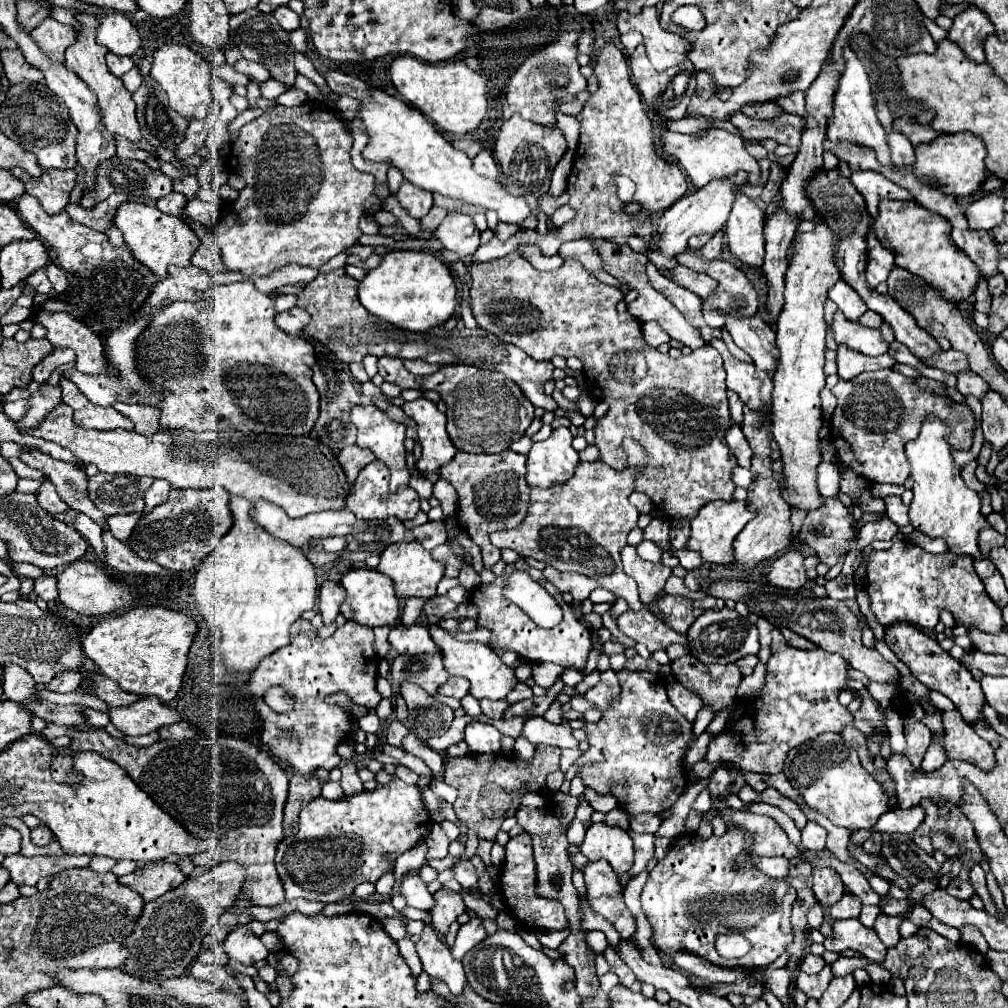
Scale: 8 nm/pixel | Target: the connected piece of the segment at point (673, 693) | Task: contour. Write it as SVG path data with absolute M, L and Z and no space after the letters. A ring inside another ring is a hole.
M671 678L671 680L667 682L667 694L669 694L671 704L673 704L689 722L695 722L695 716L697 716L699 708L703 706L703 698L701 698L697 692L693 692L693 690L685 688L683 684L679 684L675 678Z

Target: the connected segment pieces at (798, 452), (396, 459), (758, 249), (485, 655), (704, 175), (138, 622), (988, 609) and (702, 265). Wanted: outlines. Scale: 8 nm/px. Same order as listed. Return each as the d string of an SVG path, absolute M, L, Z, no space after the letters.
M817 220L817 228L807 234L795 236L795 254L785 274L785 308L777 320L777 348L781 352L779 368L773 376L773 408L771 408L771 434L781 450L783 476L781 490L785 500L799 510L815 510L823 498L817 490L817 466L821 462L821 400L819 392L825 388L825 334L827 324L823 306L829 288L841 278L837 272L833 252L837 238L829 228Z
M369 404L369 406L353 406L351 410L351 420L353 424L357 426L359 434L357 434L357 446L361 448L369 448L377 460L381 460L389 472L391 472L391 492L395 492L397 488L409 484L411 480L411 474L405 466L405 446L403 446L403 440L405 440L405 426L399 424L399 422L393 422L389 420L377 406Z
M739 194L733 202L725 234L731 252L749 266L761 266L765 258L765 212L745 194Z
M435 628L431 630L433 640L439 644L441 652L443 652L443 660L445 660L445 668L451 676L461 676L467 678L471 682L471 690L469 694L475 696L477 700L489 698L489 700L503 700L519 682L515 678L513 668L505 666L501 662L501 658L483 642L457 642L455 638L451 638L443 628Z
M711 128L711 130L697 132L697 134L679 134L679 132L665 130L659 140L661 140L663 152L667 152L669 156L675 156L677 158L679 166L687 172L689 180L697 188L709 184L715 178L727 178L737 168L749 172L749 184L755 184L759 180L759 172L761 172L759 170L759 164L757 164L757 160L753 156L749 156L749 152L745 152L743 138L737 136L737 134L731 134L727 130Z
M139 606L95 624L83 640L83 652L99 666L107 678L115 680L125 692L157 696L167 704L177 696L181 688L183 672L187 666L187 652L195 634L197 624L191 616L161 606Z
M907 540L895 542L889 550L873 550L867 564L865 588L871 598L871 608L883 626L901 620L931 630L939 622L943 608L951 610L957 624L967 628L973 626L993 634L1005 626L1001 608L987 596L981 578L973 570L973 560L953 552L931 554Z
M683 252L677 256L679 264L685 264L689 266L691 270L697 270L697 272L705 272L707 276L715 278L719 282L717 286L717 300L705 300L705 308L703 308L703 316L705 316L705 322L709 328L723 328L725 326L725 316L739 316L739 318L751 318L757 314L759 310L759 300L757 300L757 292L755 288L751 286L751 282L745 278L745 274L731 262L727 260L703 260L691 252Z

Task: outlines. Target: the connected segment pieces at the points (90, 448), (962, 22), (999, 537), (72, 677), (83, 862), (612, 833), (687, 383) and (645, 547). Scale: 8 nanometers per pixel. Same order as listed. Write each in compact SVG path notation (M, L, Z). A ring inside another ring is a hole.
M59 404L37 432L29 432L31 436L51 440L67 450L83 464L93 462L99 472L107 474L133 474L133 476L151 476L165 478L173 488L213 488L223 486L229 494L245 496L251 502L267 500L277 504L287 512L289 518L301 518L313 512L323 510L341 510L345 508L345 496L349 494L351 484L347 482L337 458L333 452L323 446L317 438L311 436L275 436L275 434L239 434L239 432L163 432L157 430L151 438L145 438L137 432L113 430L113 432L97 432L77 428L73 422L73 410L67 404Z
M969 6L953 18L953 26L947 32L947 38L959 44L959 48L975 62L985 62L983 42L985 36L993 34L995 28L991 20L975 6Z
M993 528L981 530L981 534L979 534L979 548L981 548L981 552L983 552L983 558L987 558L987 552L989 552L993 546L1003 546L1005 540L1007 540L1007 536L1005 536L1005 534L999 534L999 532L993 530Z
M65 672L59 678L53 678L51 684L47 684L47 690L53 692L75 692L75 688L79 686L79 674L77 672Z
M11 854L5 856L3 866L9 870L11 880L21 886L21 884L29 884L35 886L41 878L57 874L65 868L83 868L87 866L91 860L91 856L33 856L27 858L23 854Z
M593 824L579 850L589 860L607 860L615 872L627 872L633 866L633 840L621 828Z
M515 250L503 260L473 264L469 272L473 278L473 316L479 328L493 332L497 338L509 344L517 344L535 360L551 360L553 356L575 356L581 360L591 396L609 404L607 416L595 426L595 446L601 460L611 468L621 470L627 462L623 438L633 438L639 442L647 450L649 462L647 468L635 476L635 490L647 494L653 504L663 510L665 518L671 522L693 520L701 506L713 500L731 500L735 490L731 470L737 466L737 460L733 460L733 454L725 442L731 416L725 394L725 370L721 356L713 346L705 344L703 348L697 348L681 358L661 354L643 340L643 330L639 334L641 322L633 320L629 312L617 312L617 304L623 300L623 294L617 288L599 282L583 268L583 264L577 264L577 260L571 258L565 259L565 264L555 272L539 272Z
M643 540L643 542L637 545L636 551L639 557L643 560L661 564L661 556L663 556L663 552L661 552L661 548L659 548L655 542Z

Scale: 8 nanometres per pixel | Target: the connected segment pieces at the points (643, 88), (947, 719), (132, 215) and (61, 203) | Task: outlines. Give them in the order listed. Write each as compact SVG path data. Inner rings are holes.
M639 44L629 58L631 64L631 74L635 78L635 84L645 98L647 106L663 116L663 118L673 118L681 120L685 118L685 112L689 108L691 96L695 92L695 68L687 62L677 68L669 68L667 72L655 72L653 66L649 64L649 58L645 56L645 46ZM681 72L689 74L689 84L687 84L687 96L675 96L673 92L673 78Z
M957 710L943 712L945 748L953 760L967 760L973 766L989 772L995 768L995 752L987 740L983 740Z
M123 202L117 208L113 224L123 232L125 244L133 252L133 256L141 264L149 266L149 270L157 278L167 278L167 268L171 264L189 266L191 256L199 246L199 238L195 236L195 232L183 220L179 220L175 216L169 216L169 214L163 214L155 206L137 204L137 202Z
M13 168L11 170L13 176L17 176L23 184L31 184L25 186L25 192L33 198L37 198L43 206L43 210L47 214L59 214L67 202L69 202L69 194L75 188L75 170L53 170L53 172L43 172L41 178L33 180L27 172L23 172L21 168Z

